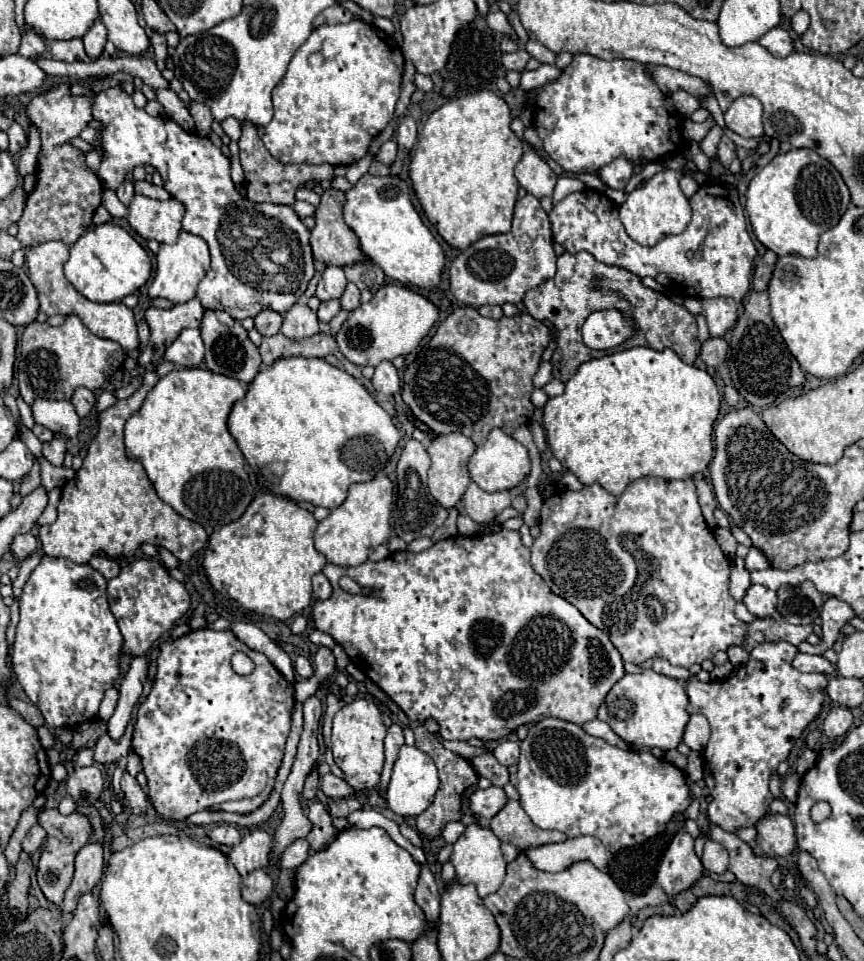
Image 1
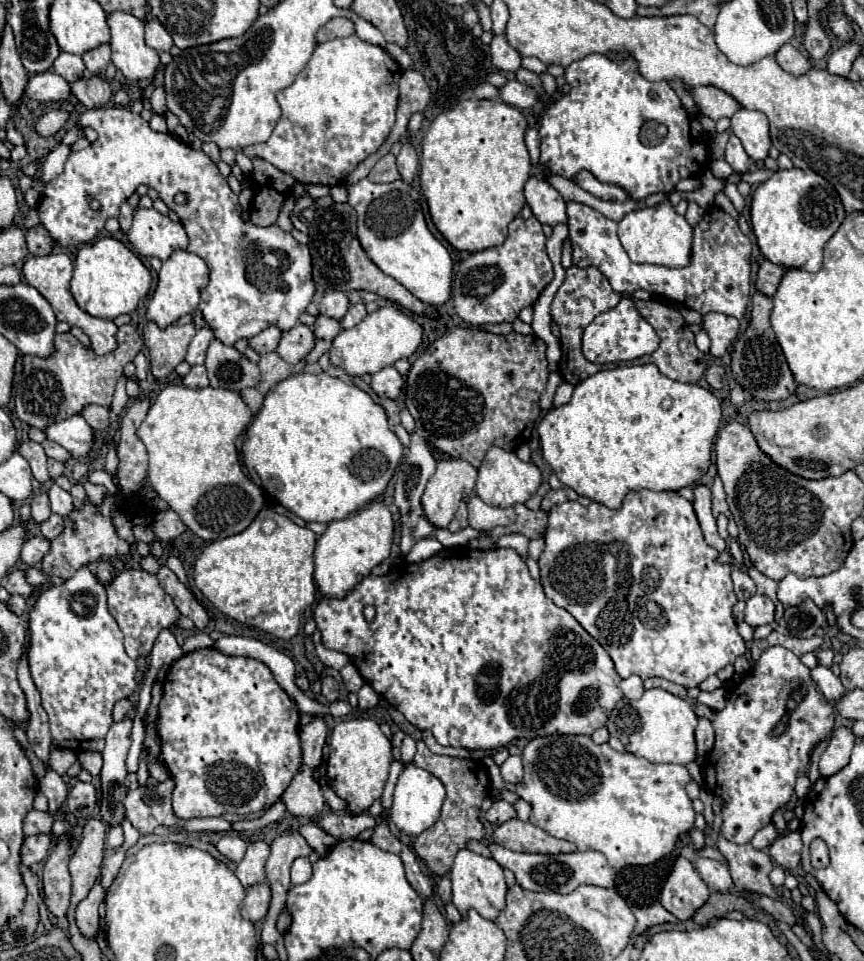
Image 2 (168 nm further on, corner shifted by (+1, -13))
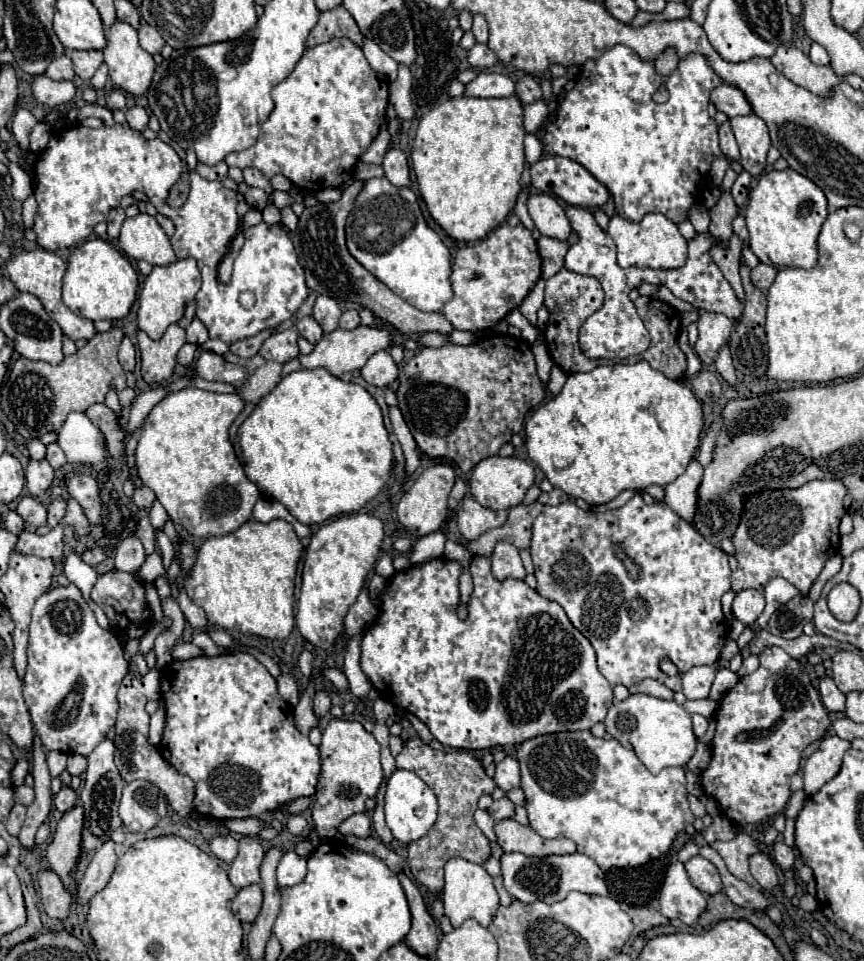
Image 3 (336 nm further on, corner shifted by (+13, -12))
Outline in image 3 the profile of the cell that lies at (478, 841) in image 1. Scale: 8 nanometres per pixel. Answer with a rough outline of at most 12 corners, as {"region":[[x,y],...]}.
{"region":[[462,858],[448,860],[444,912],[488,926],[500,906],[492,876]]}

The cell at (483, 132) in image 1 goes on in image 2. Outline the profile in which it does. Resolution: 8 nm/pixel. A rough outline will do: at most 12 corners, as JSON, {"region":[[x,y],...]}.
{"region":[[462,101],[422,141],[420,187],[454,249],[506,241],[530,177],[524,115]]}

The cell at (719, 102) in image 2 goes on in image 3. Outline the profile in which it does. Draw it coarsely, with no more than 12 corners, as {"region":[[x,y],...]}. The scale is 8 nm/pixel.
{"region":[[720,84],[710,100],[728,118],[752,114],[738,86]]}

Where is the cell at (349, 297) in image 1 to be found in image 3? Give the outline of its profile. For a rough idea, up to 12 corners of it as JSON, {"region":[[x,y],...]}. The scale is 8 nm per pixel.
{"region":[[348,310],[340,318],[340,328],[354,330],[360,326],[356,310]]}

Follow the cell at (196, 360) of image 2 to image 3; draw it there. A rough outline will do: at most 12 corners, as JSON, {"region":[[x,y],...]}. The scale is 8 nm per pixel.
{"region":[[198,318],[186,328],[188,342],[202,346],[208,330]]}

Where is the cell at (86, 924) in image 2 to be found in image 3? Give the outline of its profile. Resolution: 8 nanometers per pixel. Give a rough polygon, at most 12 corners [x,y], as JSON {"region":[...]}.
{"region":[[116,844],[100,846],[78,886],[78,900],[100,892],[116,864]]}

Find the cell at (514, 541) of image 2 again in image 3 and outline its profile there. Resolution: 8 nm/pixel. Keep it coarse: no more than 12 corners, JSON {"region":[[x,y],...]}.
{"region":[[498,542],[498,580],[524,580],[518,550],[508,542]]}

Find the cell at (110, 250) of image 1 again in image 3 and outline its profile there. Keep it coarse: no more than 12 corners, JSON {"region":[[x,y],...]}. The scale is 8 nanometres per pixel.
{"region":[[112,244],[72,252],[62,300],[92,322],[122,320],[138,274]]}

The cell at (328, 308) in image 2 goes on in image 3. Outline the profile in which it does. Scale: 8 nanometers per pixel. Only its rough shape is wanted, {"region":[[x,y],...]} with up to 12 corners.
{"region":[[318,296],[312,316],[324,332],[338,328],[342,310]]}

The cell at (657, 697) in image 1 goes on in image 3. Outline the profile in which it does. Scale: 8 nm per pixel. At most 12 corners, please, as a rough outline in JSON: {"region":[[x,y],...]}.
{"region":[[632,694],[604,724],[652,774],[696,752],[690,714]]}

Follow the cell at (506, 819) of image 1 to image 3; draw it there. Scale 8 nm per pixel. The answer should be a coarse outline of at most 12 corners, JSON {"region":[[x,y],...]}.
{"region":[[516,820],[496,824],[504,852],[574,854],[568,838],[546,840]]}

